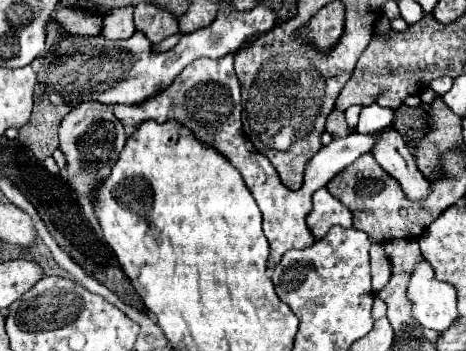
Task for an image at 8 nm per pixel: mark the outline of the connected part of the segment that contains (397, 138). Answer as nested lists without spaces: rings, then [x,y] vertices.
[[[385,129],[373,149],[373,157],[391,177],[399,181],[407,199],[419,201],[429,197],[431,181],[417,169],[405,139],[395,129]]]

